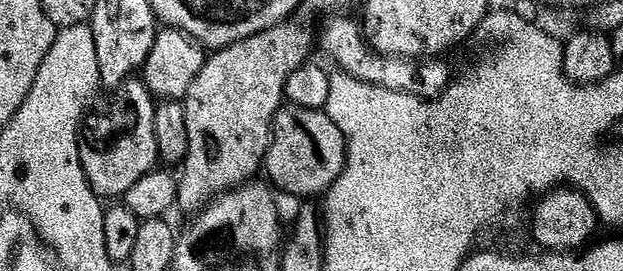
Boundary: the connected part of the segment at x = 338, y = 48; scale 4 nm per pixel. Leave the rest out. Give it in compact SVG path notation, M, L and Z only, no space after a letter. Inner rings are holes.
M330 16L325 19L320 30L320 46L322 50L335 62L337 69L343 74L350 74L380 88L388 88L392 92L404 92L417 98L433 100L442 95L446 87L452 81L450 66L441 57L437 58L396 58L385 54L377 54L373 48L366 43L366 35L357 17L354 16Z

